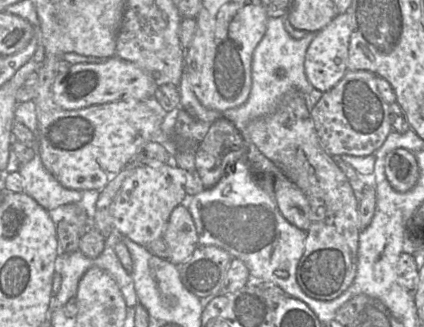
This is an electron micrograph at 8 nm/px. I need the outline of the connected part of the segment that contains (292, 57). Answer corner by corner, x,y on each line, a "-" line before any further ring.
269,18
266,32
256,46
251,66
252,86
244,107
228,112
228,118
241,133
254,119
273,113
283,97
290,91
298,91
307,96
314,88
305,75
304,61
308,46
317,33
309,32
305,37
296,40
284,28
284,18

